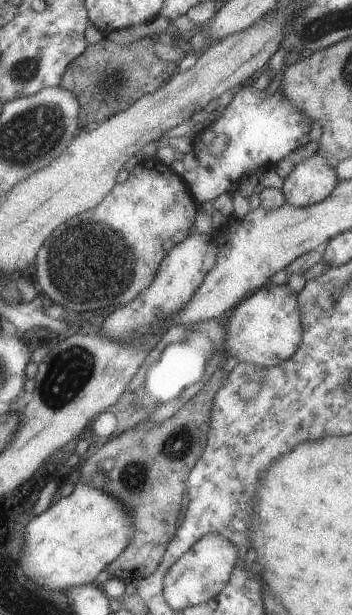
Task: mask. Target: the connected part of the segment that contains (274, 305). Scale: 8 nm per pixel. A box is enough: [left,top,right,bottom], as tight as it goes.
[225,283,306,368]

